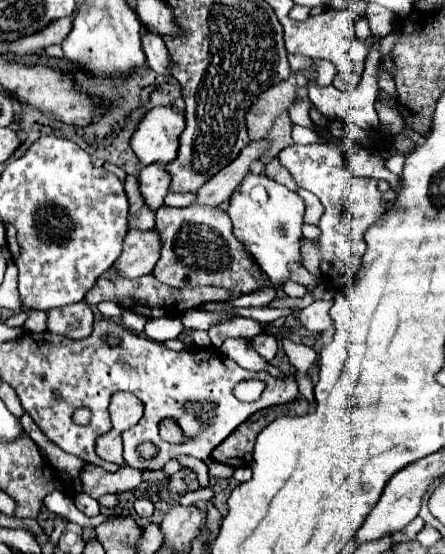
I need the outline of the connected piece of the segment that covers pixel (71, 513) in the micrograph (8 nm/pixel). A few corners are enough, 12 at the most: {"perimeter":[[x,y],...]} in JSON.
{"perimeter":[[52,491],[44,505],[81,527],[102,524],[108,515],[88,518],[62,491]]}

